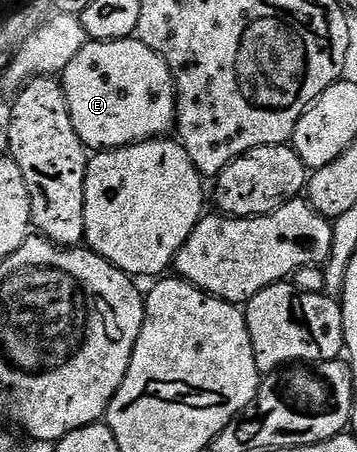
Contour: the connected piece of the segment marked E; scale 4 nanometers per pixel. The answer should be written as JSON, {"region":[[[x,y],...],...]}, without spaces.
{"region":[[[137,37],[115,42],[87,41],[72,62],[60,73],[64,96],[68,100],[70,119],[80,140],[91,151],[115,150],[150,138],[169,135],[175,129],[176,100],[174,99],[174,77],[168,64],[148,44],[139,42]]]}

